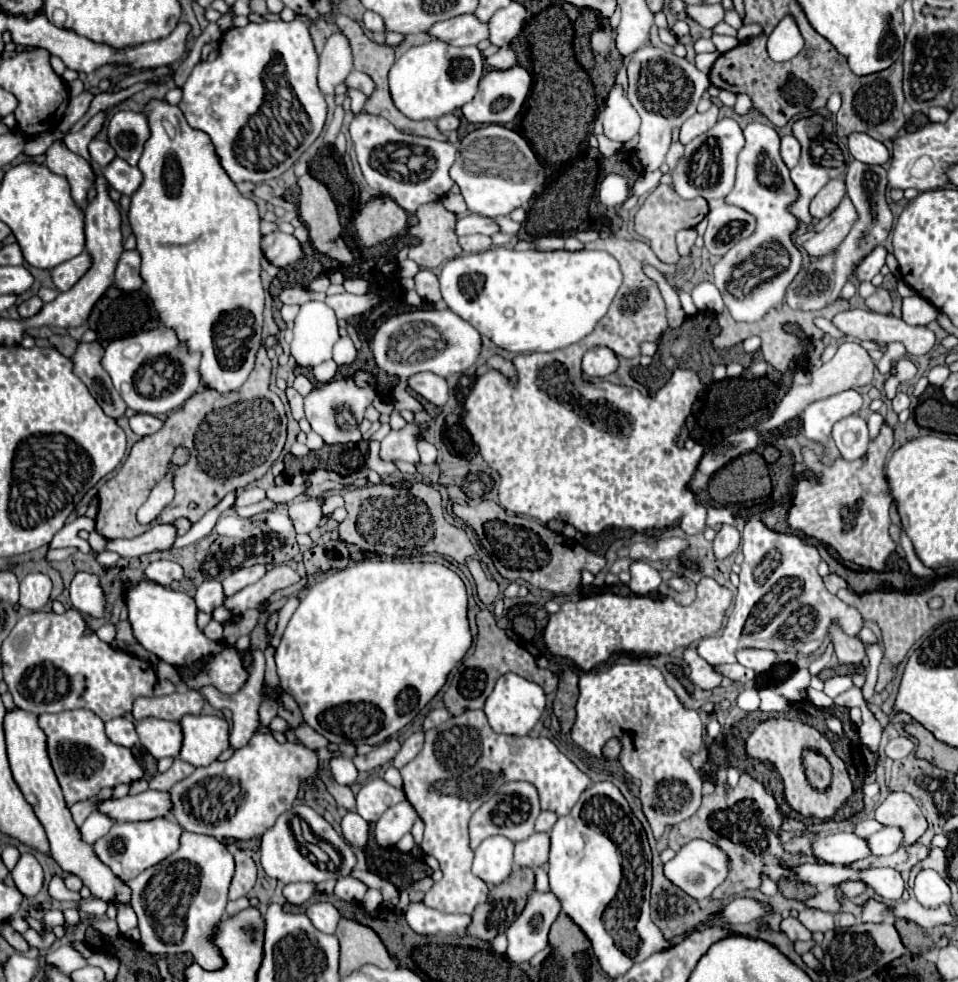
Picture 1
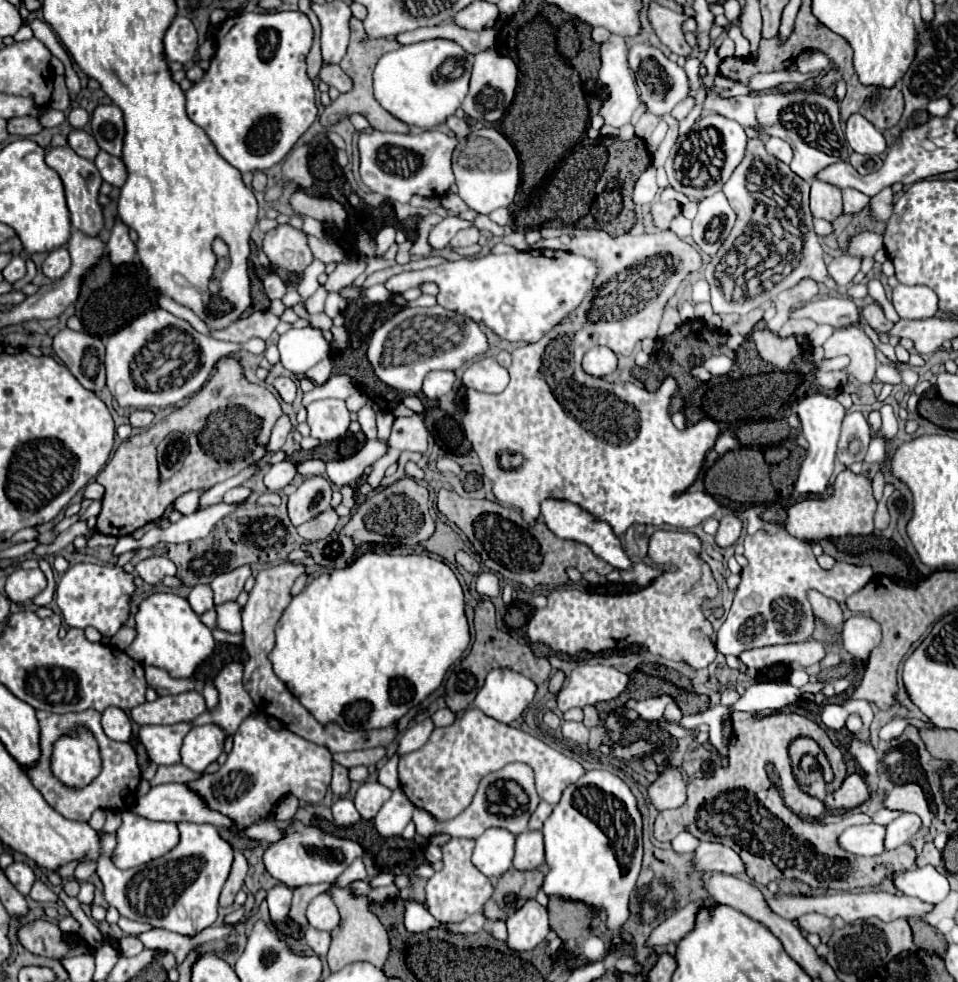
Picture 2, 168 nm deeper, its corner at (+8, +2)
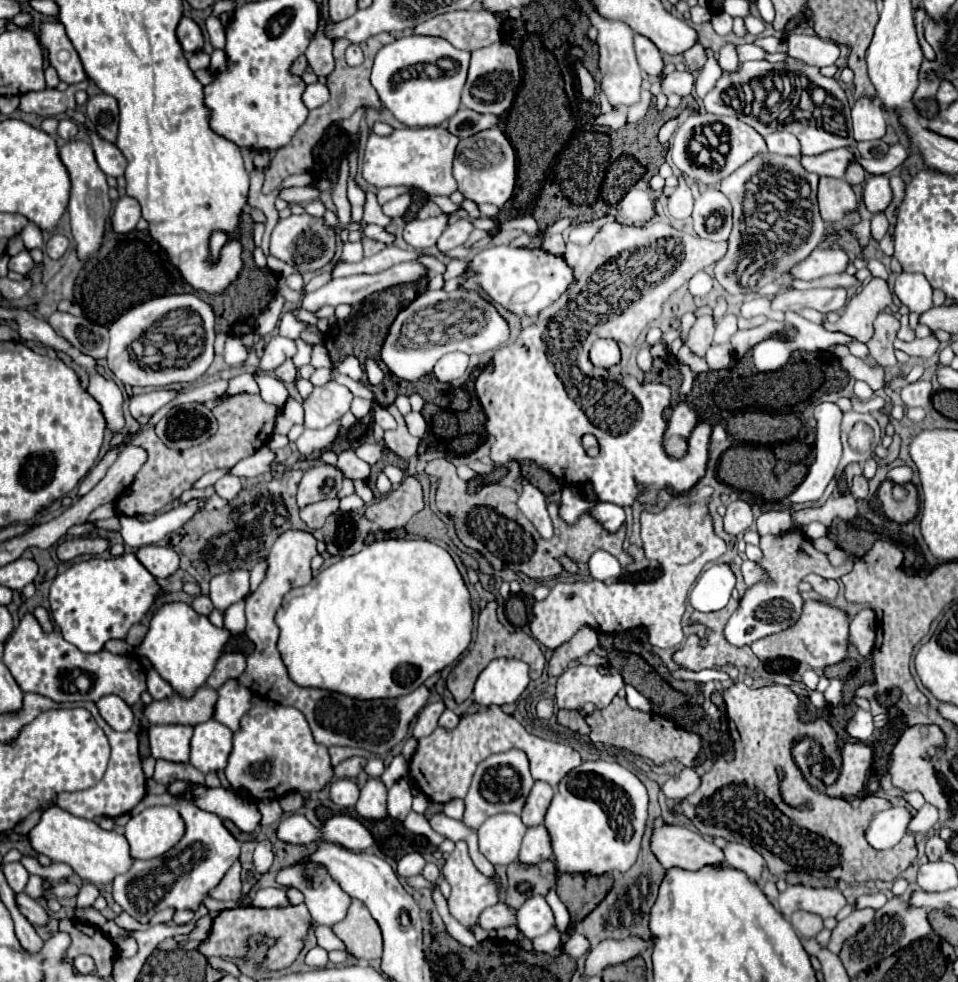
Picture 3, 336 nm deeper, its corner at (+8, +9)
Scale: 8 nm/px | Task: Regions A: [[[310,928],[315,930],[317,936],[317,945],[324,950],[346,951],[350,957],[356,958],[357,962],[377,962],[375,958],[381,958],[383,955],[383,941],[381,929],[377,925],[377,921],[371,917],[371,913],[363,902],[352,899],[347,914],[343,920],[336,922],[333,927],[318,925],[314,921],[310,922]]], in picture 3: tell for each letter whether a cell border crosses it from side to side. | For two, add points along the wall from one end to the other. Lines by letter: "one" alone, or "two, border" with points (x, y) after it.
A: two, border (332, 927), (334, 935), (342, 943), (344, 950)

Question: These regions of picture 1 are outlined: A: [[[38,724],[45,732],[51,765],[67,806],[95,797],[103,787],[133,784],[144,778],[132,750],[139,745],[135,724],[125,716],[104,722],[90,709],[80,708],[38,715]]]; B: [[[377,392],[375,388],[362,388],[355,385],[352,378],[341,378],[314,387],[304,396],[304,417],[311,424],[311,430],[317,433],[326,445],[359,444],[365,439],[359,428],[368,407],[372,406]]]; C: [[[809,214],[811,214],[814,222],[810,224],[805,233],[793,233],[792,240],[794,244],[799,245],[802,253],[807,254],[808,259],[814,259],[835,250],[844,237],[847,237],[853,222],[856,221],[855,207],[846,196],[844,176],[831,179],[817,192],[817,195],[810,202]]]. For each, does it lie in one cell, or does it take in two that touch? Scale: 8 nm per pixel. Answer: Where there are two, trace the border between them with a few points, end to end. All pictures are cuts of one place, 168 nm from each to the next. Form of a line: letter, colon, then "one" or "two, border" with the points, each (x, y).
A: two, border (104, 722), (104, 733), (111, 741), (131, 748)
B: one
C: two, border (846, 196), (828, 214), (814, 220)

